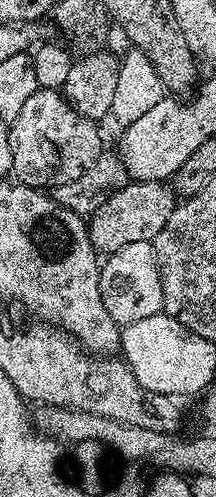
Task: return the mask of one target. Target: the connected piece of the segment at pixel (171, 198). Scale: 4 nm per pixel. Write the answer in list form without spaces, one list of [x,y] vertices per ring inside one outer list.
[[[131,181],[111,193],[89,217],[87,234],[100,254],[110,255],[129,243],[154,242],[155,236],[169,223],[177,204],[177,194],[170,184],[161,181]]]

